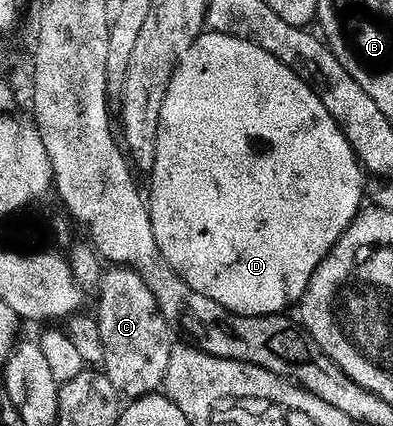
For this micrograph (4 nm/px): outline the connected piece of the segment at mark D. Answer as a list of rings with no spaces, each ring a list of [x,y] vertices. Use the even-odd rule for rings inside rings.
[[[203,32],[201,37],[196,39],[196,43],[192,43],[192,47],[182,57],[181,63],[176,67],[176,71],[172,75],[172,83],[168,87],[168,91],[164,95],[164,107],[160,111],[160,127],[158,128],[158,138],[156,139],[156,163],[154,164],[153,173],[149,174],[150,193],[148,191],[148,204],[150,207],[150,218],[152,219],[152,231],[156,235],[156,243],[160,247],[160,251],[164,255],[164,259],[168,259],[168,263],[172,263],[172,267],[178,272],[188,283],[188,287],[192,287],[192,291],[200,291],[200,295],[208,295],[208,299],[212,299],[216,303],[220,303],[220,307],[224,307],[228,311],[232,311],[241,317],[272,317],[282,315],[287,312],[289,305],[297,306],[302,300],[304,291],[308,287],[308,283],[312,279],[312,275],[320,267],[322,260],[332,251],[332,247],[336,247],[336,243],[346,234],[348,227],[356,220],[359,213],[364,208],[364,198],[367,196],[368,189],[364,184],[362,186],[362,177],[364,178],[364,170],[358,164],[358,157],[352,151],[352,147],[348,143],[348,139],[344,135],[344,131],[336,123],[336,119],[332,119],[332,115],[328,111],[328,107],[324,107],[324,103],[311,89],[307,81],[297,77],[294,72],[284,63],[280,63],[280,59],[276,59],[272,55],[268,55],[268,51],[264,51],[260,47],[256,47],[252,43],[248,43],[239,37],[229,37],[223,33]]]

